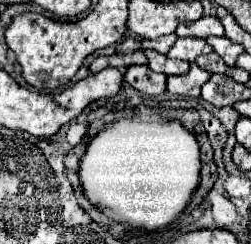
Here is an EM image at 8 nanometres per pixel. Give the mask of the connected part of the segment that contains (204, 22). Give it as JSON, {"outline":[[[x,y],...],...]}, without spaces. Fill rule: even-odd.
{"outline":[[[201,17],[193,23],[181,23],[176,29],[179,37],[203,37],[207,39],[209,35],[223,35],[223,25],[219,23],[217,17]]]}

